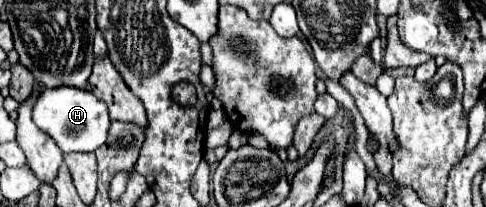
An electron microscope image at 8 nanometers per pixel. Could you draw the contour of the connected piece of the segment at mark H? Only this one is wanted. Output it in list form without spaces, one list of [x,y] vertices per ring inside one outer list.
[[[56,87],[56,89],[42,89],[34,113],[32,113],[34,123],[48,133],[62,153],[72,153],[72,151],[96,151],[98,147],[104,145],[108,137],[108,109],[104,101],[98,101],[94,93],[88,89],[78,89],[78,87]]]

